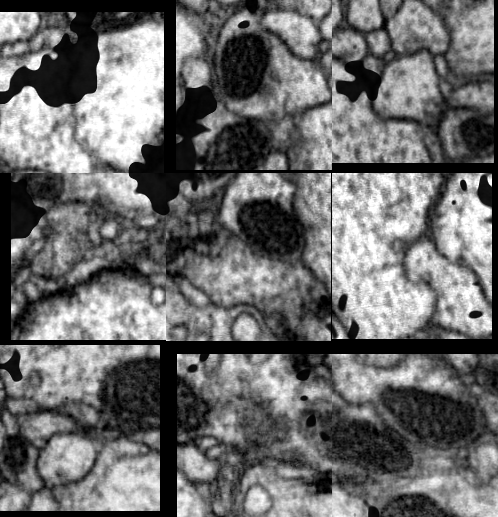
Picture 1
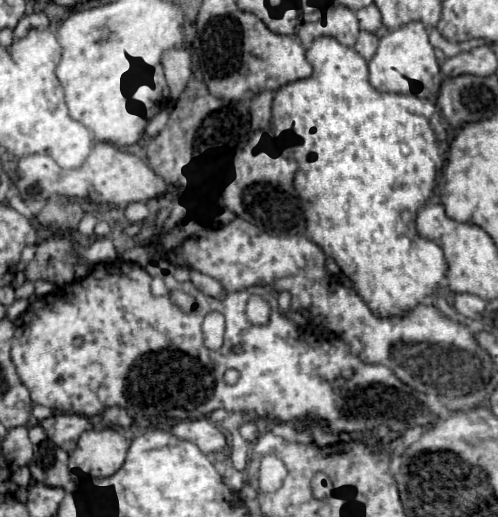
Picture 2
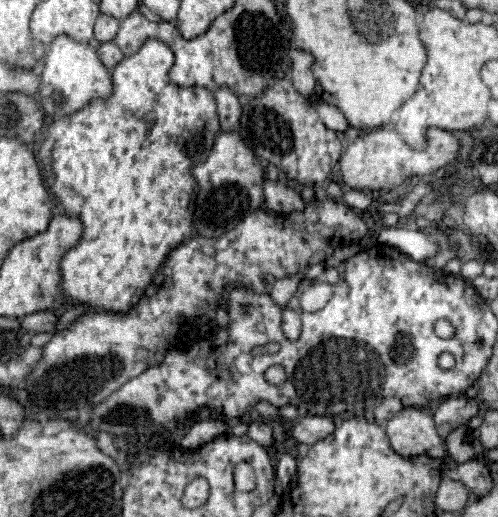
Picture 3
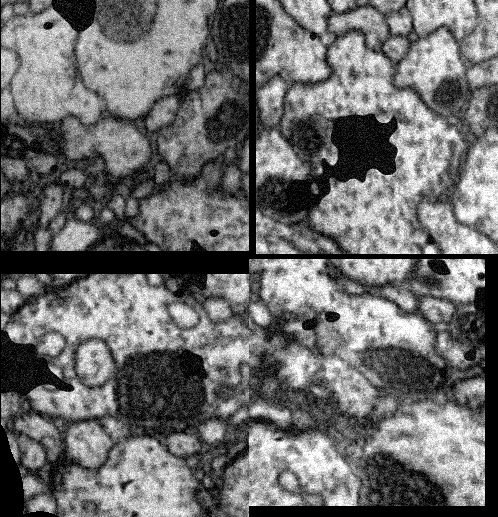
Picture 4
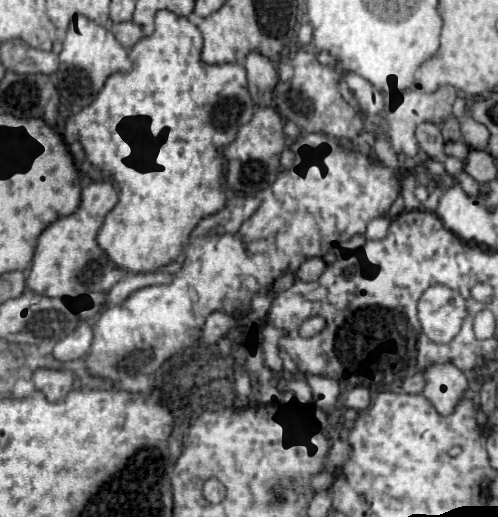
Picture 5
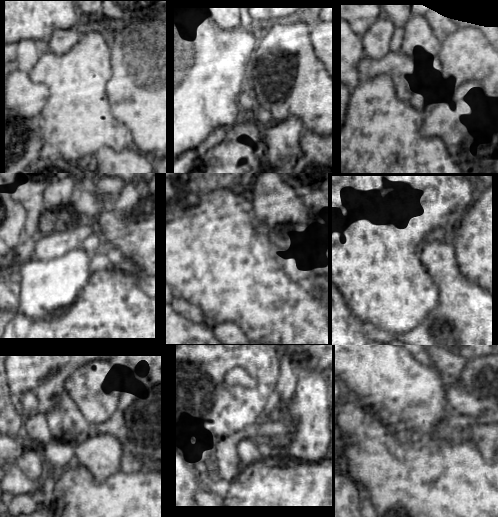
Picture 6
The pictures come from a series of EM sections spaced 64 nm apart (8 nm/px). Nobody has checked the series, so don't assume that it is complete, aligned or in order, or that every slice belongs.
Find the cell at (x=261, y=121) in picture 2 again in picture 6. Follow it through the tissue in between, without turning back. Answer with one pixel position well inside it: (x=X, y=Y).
(x=284, y=140)

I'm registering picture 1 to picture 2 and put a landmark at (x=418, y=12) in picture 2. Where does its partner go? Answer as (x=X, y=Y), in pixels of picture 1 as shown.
(x=428, y=40)

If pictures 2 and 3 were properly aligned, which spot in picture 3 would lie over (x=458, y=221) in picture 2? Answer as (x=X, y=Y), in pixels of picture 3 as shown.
(x=36, y=240)

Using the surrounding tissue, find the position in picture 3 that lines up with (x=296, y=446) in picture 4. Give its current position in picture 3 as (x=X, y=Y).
(x=187, y=458)

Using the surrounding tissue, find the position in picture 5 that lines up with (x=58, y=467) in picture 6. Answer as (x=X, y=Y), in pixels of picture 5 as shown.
(x=481, y=391)

